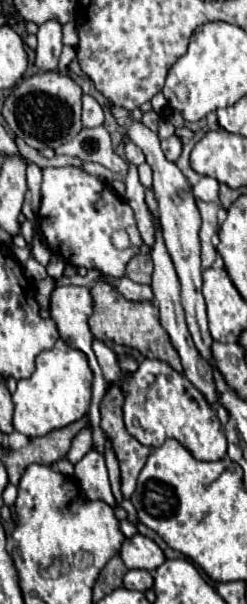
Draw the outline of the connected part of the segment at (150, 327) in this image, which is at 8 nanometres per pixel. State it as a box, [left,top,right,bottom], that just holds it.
[88,283,182,371]

